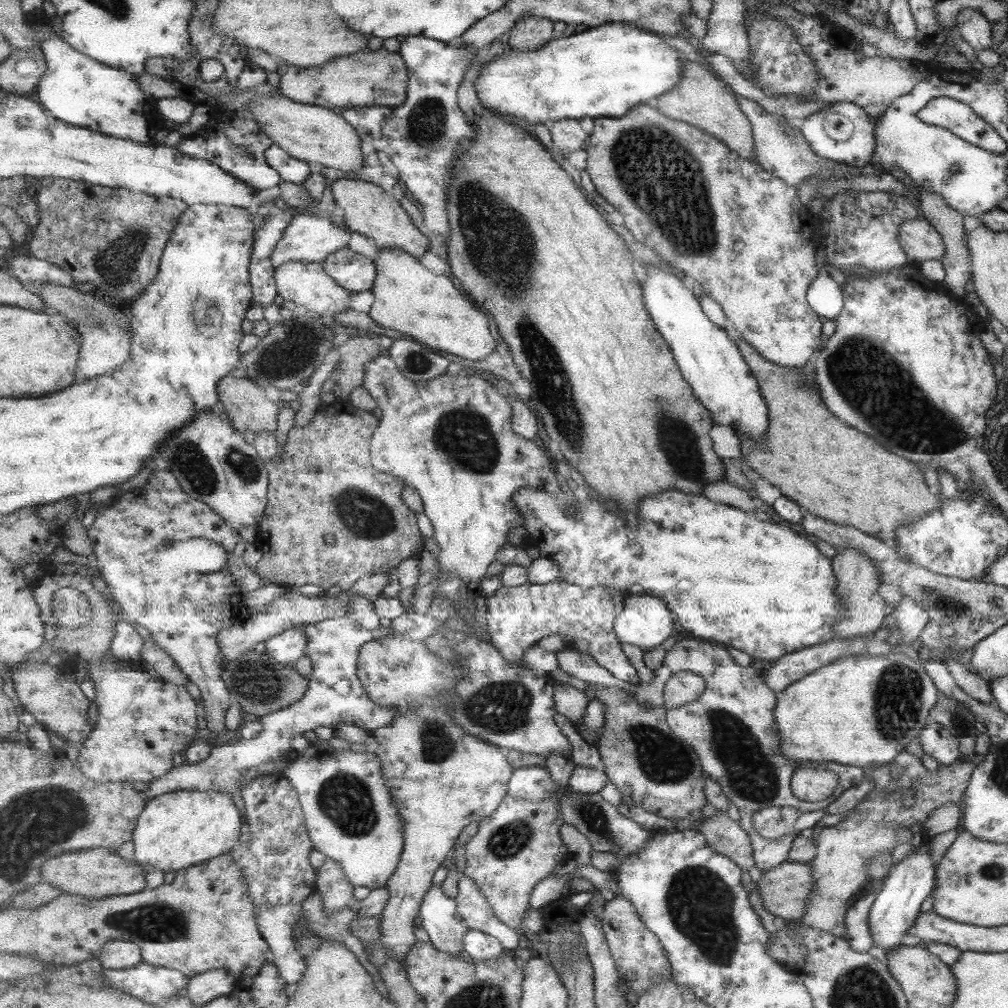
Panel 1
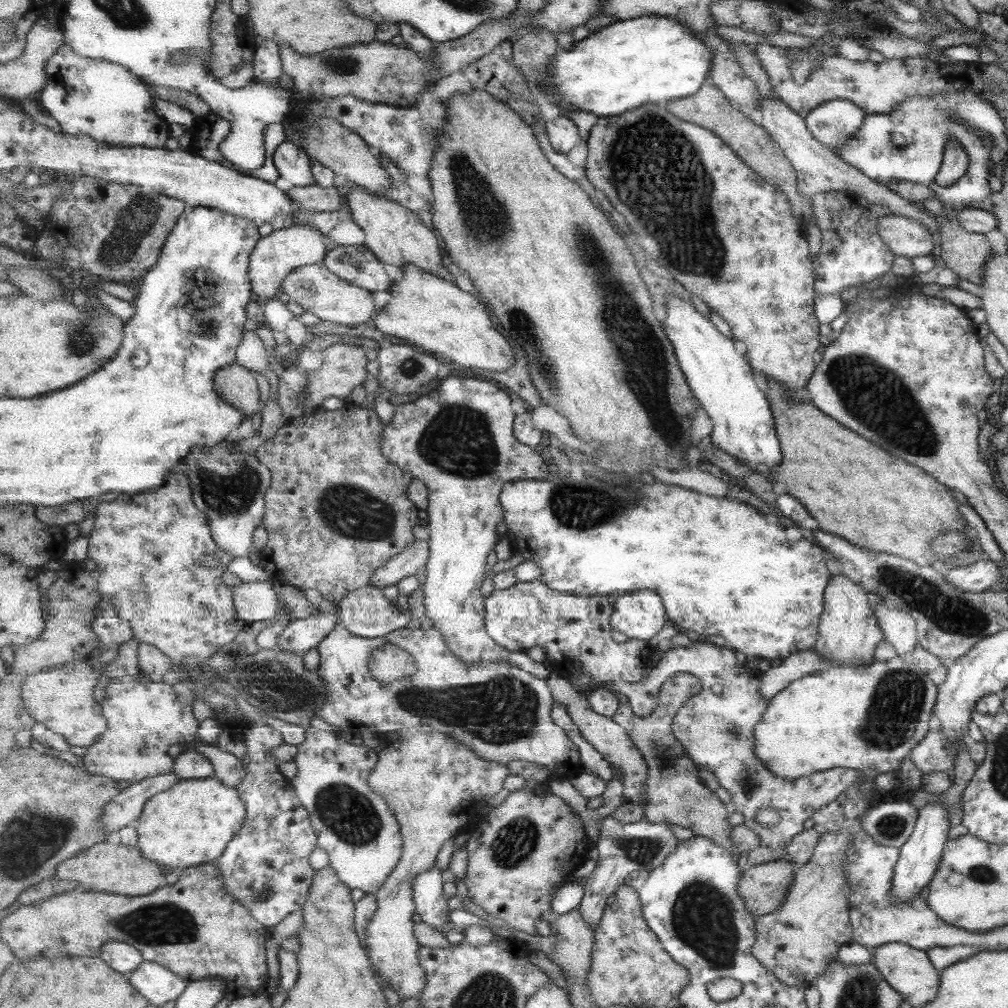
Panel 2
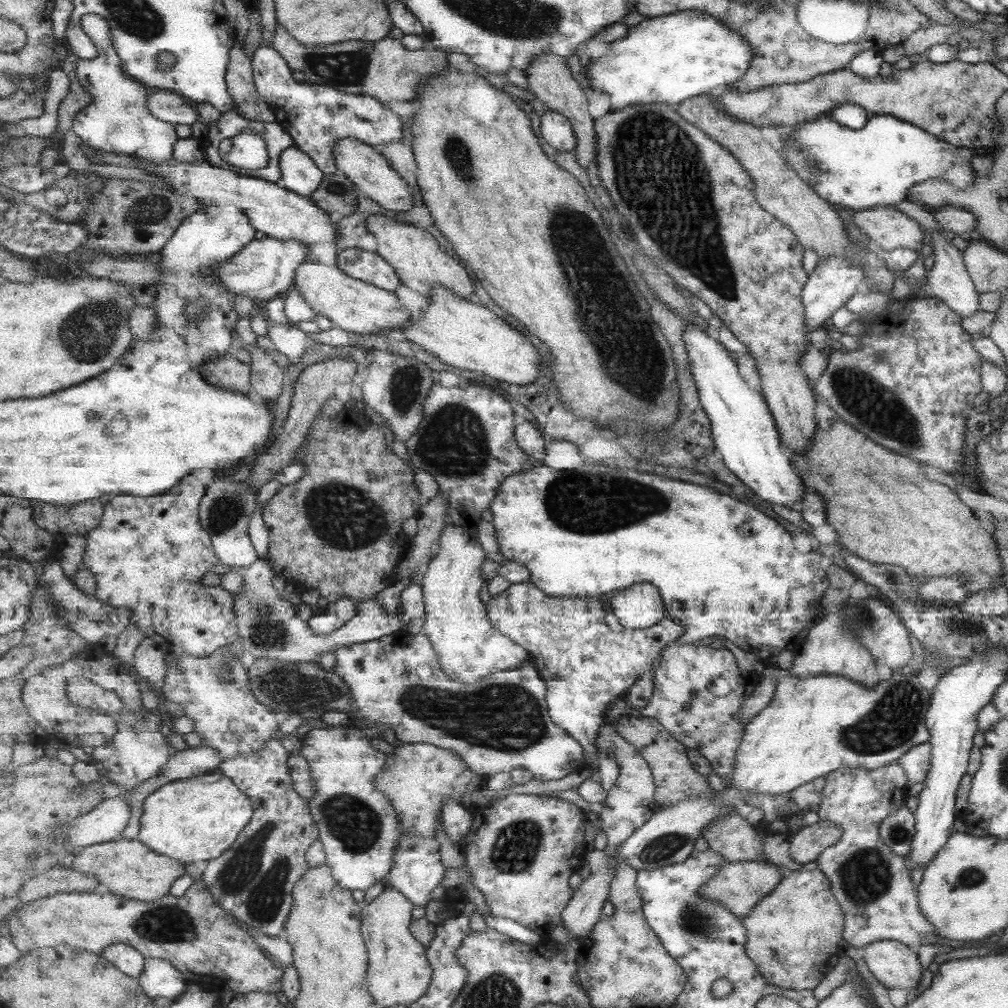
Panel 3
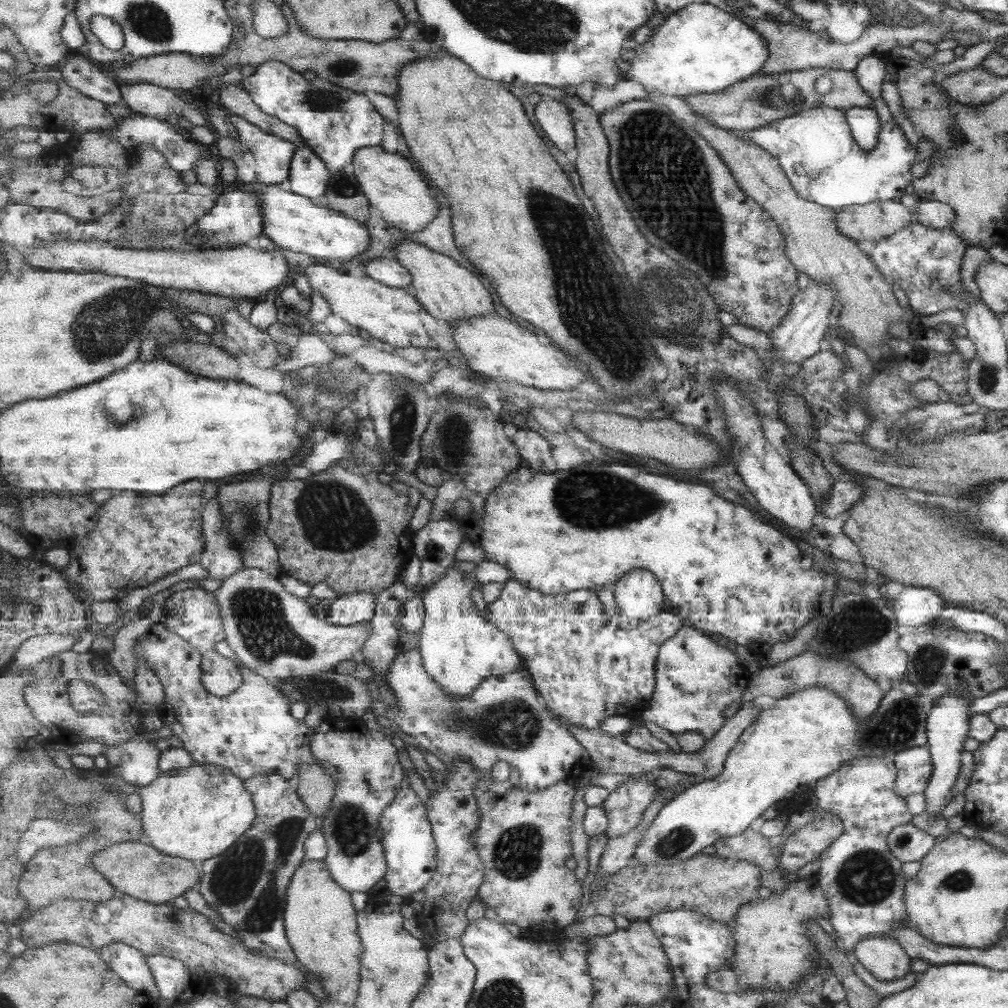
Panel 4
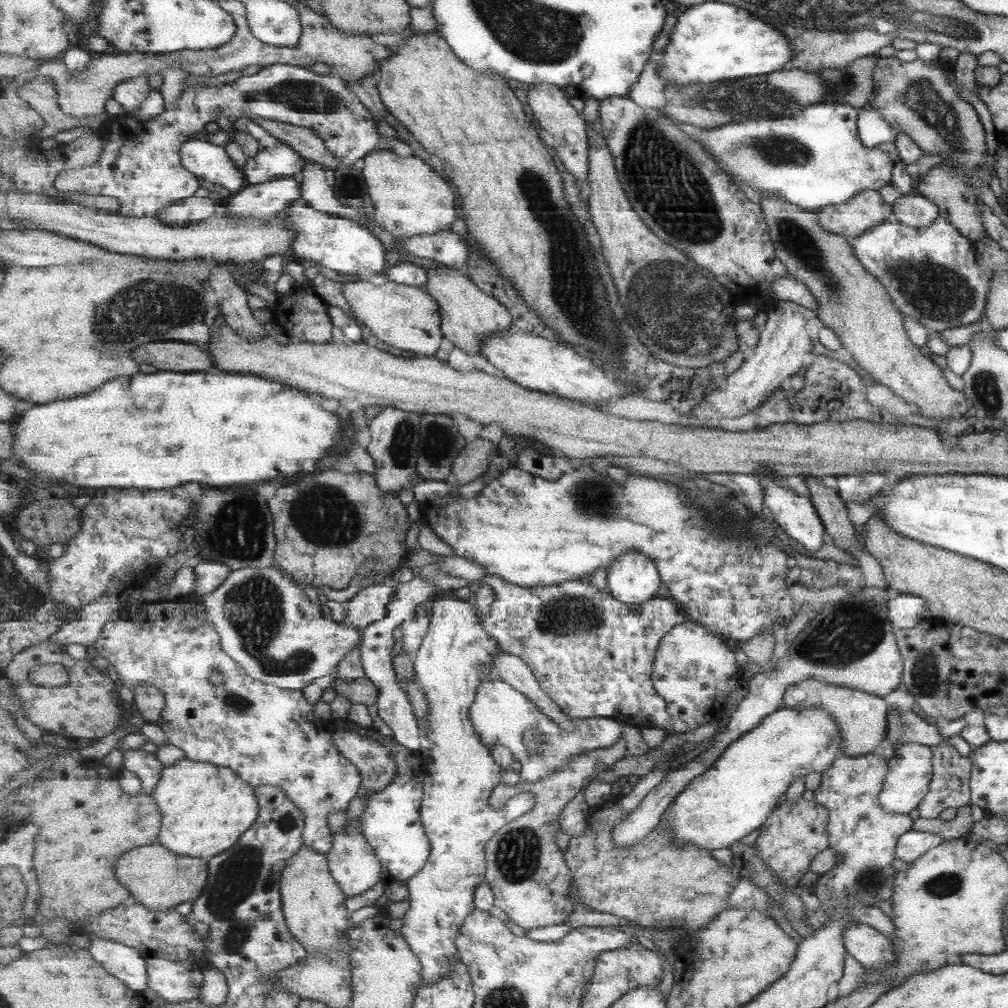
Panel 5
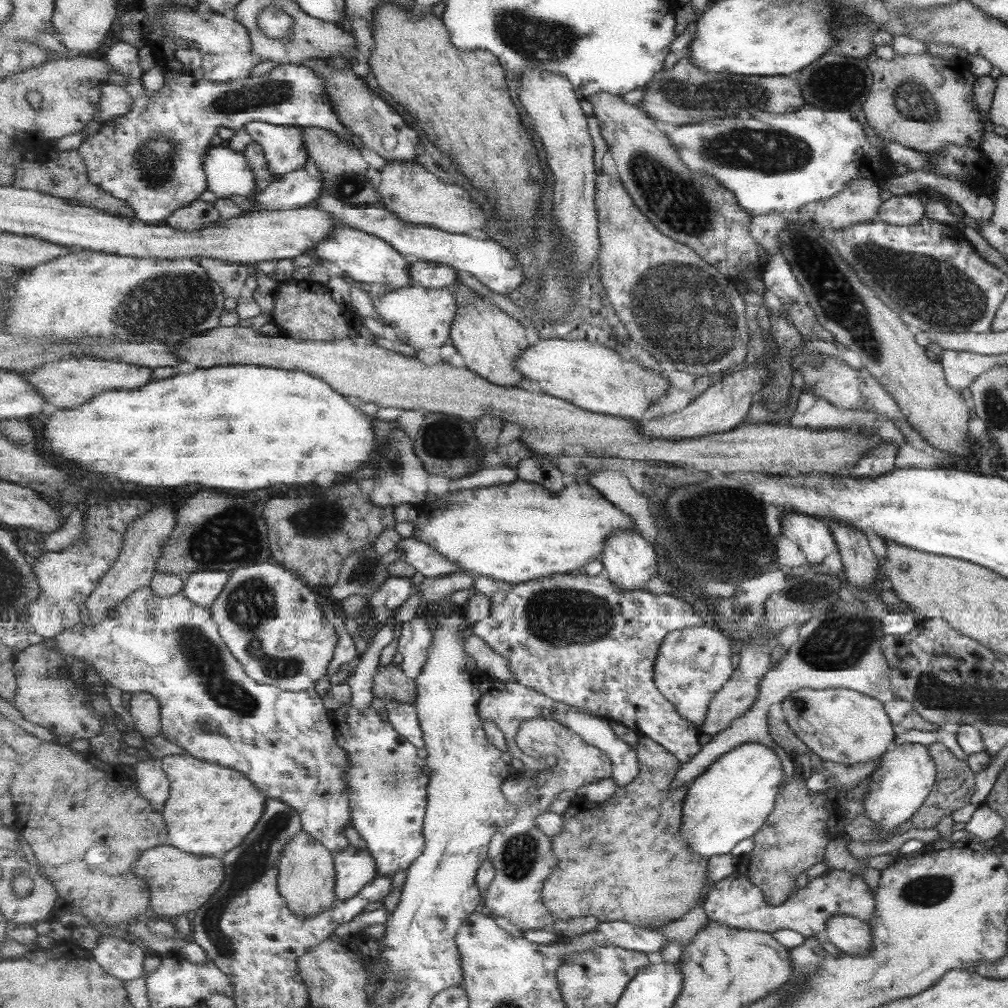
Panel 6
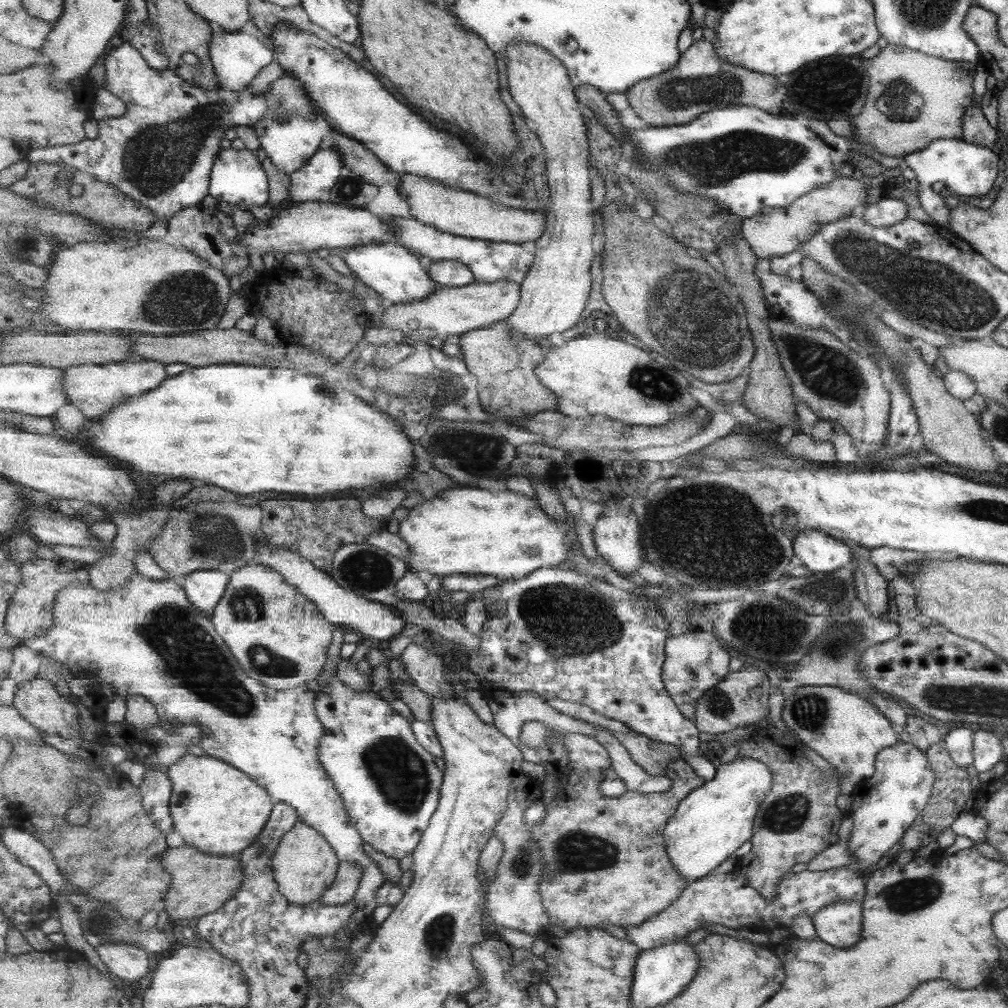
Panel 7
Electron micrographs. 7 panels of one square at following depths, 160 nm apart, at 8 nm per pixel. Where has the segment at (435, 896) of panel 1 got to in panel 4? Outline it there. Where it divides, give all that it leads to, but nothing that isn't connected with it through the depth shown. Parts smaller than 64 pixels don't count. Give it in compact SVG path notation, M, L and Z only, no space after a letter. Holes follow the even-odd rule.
M405 783L392 805L385 809L381 826L384 834L382 844L387 857L385 889L407 901L409 896L426 888L438 869L438 843L434 838L428 808L415 794L415 790Z

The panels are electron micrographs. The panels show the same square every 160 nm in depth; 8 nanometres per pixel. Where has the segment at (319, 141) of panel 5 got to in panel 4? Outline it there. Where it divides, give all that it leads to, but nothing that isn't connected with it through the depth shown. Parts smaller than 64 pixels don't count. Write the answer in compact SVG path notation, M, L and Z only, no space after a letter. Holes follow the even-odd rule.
M241 83L221 89L218 102L230 115L242 116L269 134L286 138L294 142L298 147L306 145L296 127L289 126L286 122L279 120L279 118L263 112Z

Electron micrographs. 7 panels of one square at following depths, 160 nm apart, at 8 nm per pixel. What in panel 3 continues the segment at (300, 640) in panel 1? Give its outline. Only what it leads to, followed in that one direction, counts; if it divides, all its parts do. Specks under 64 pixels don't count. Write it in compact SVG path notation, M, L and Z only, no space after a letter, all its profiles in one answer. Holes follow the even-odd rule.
M345 598L334 603L327 604L327 612L316 612L308 622L310 630L316 634L335 633L342 626L345 626L358 614L358 603L354 599Z

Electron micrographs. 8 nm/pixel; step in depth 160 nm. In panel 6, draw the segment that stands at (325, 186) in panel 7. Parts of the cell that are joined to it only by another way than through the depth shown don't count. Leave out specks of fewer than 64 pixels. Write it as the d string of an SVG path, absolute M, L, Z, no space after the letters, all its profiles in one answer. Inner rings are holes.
M307 170L275 175L274 181L259 191L252 201L256 208L263 210L295 210L317 202L325 184L325 174L311 177Z

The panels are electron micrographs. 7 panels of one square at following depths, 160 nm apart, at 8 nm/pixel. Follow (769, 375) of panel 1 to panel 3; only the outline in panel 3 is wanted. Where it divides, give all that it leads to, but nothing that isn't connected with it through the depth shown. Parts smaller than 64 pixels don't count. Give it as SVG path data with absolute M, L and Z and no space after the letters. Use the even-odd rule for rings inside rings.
M841 419L832 420L826 431L816 426L810 448L802 455L791 455L791 462L798 468L802 485L813 488L821 497L824 522L833 527L840 545L859 558L873 564L896 564L923 580L957 575L964 580L968 596L995 586L1002 578L997 541L992 533L977 524L969 508L951 488L927 479L913 459L885 450Z

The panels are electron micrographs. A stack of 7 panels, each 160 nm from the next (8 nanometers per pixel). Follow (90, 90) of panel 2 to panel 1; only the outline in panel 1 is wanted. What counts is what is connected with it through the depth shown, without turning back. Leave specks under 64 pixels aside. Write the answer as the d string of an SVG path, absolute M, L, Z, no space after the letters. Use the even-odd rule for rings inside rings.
M35 22L35 28L44 36L43 53L48 62L47 72L38 86L38 98L49 114L70 125L143 144L151 142L163 131L156 101L141 91L133 74L105 66L79 52L47 24Z

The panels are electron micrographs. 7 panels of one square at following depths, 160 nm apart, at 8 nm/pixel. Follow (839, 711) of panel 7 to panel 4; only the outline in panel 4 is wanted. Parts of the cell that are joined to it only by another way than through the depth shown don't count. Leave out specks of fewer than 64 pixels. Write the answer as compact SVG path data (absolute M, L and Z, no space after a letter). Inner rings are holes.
M806 650L793 658L784 660L773 666L761 667L755 671L749 679L748 689L739 703L733 704L725 710L725 720L733 717L738 713L745 702L753 702L758 696L769 696L772 699L787 698L789 694L795 691L816 686L834 691L839 698L845 699L847 706L850 707L851 714L855 716L857 722L865 722L871 718L871 714L878 709L879 702L883 698L883 692L879 690L877 681L869 678L861 669L856 667L851 661L843 659L834 659L827 657L827 654L821 656L816 652Z

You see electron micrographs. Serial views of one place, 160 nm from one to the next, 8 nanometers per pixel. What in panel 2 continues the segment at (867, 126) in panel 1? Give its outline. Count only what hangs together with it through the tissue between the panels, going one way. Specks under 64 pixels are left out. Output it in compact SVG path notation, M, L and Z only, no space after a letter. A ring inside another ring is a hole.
M835 99L819 105L804 116L809 134L828 149L838 150L862 125L865 113L851 101Z

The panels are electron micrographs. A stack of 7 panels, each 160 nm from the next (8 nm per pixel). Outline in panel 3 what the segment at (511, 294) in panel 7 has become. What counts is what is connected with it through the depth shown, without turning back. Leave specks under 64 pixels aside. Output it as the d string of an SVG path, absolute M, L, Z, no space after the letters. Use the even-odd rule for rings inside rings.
M305 261L293 281L297 290L310 308L323 316L329 316L347 332L357 332L361 339L371 332L401 330L410 322L412 314L399 300L398 295L382 287L353 278L338 266L327 266L318 262Z

